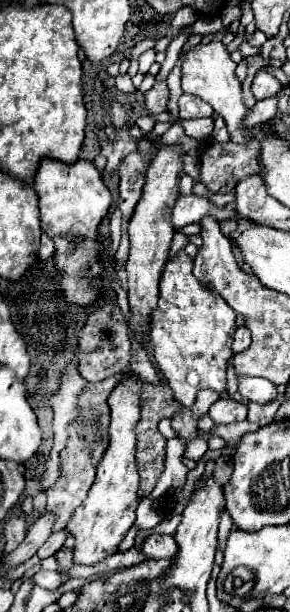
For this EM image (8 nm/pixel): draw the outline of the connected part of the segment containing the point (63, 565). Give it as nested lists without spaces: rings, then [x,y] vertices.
[[[59,550],[57,554],[55,554],[55,560],[57,560],[57,564],[59,564],[59,568],[57,568],[57,572],[61,574],[61,584],[65,584],[71,576],[69,576],[69,570],[71,570],[71,566],[73,566],[73,554],[71,554],[71,550]]]

